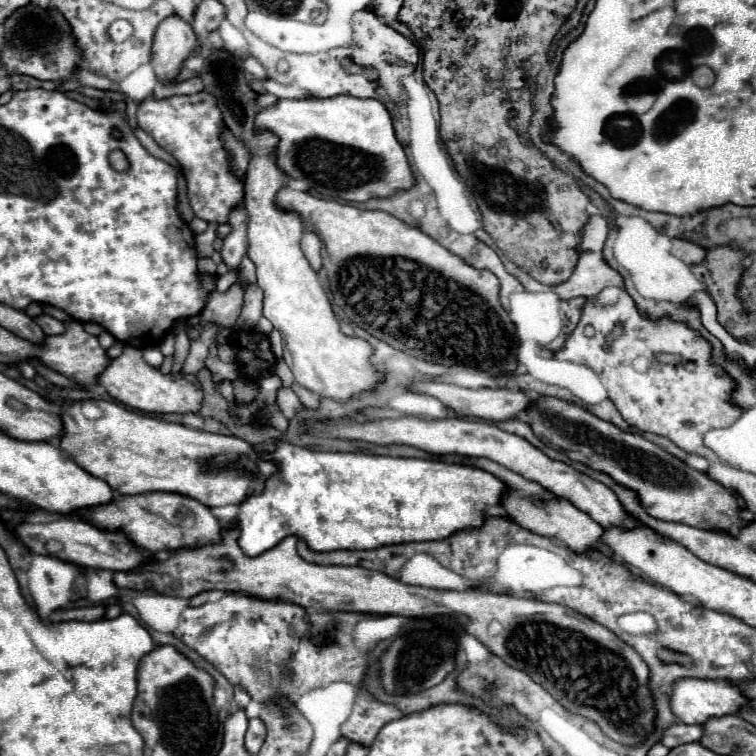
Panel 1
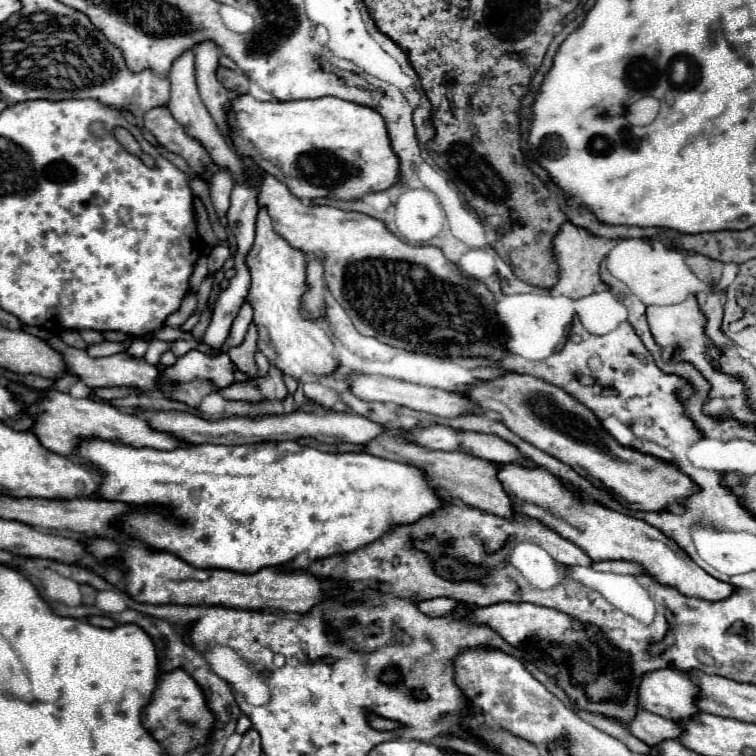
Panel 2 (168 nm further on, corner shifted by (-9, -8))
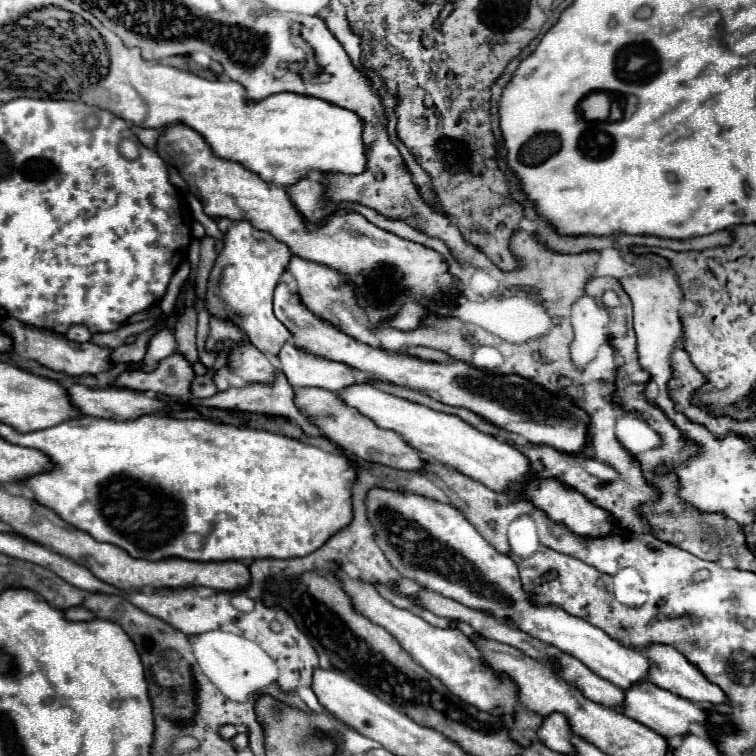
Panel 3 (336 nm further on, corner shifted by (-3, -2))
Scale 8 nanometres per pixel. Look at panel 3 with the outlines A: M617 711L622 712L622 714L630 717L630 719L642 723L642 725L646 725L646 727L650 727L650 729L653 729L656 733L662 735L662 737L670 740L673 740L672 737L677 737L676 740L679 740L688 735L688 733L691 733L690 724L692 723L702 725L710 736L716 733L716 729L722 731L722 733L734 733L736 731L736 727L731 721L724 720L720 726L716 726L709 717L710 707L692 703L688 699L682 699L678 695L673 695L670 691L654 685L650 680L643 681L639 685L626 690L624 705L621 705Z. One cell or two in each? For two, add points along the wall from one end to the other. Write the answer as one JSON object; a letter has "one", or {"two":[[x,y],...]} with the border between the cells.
{"A":"one"}

